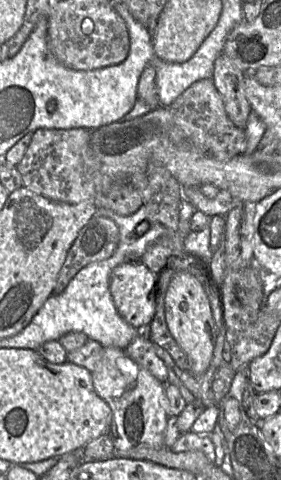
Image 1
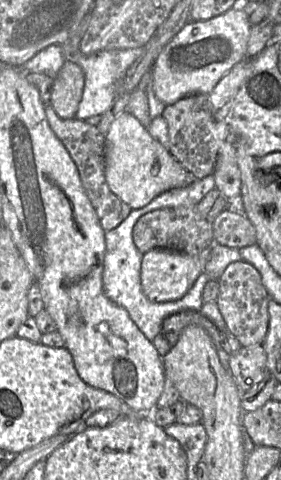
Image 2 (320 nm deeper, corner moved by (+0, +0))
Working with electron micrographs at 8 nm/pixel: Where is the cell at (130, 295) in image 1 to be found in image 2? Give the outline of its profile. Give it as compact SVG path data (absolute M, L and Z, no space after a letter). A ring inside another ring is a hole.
M210 247L197 255L167 248L155 248L144 253L141 260L141 287L151 302L167 302L181 298L192 286L197 277L204 272Z

